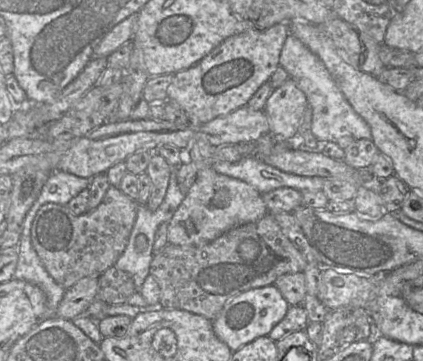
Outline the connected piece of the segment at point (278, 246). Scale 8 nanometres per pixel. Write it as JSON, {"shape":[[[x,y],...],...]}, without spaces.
{"shape":[[[267,213],[262,219],[237,226],[204,245],[168,243],[154,254],[149,274],[156,278],[160,286],[161,307],[186,310],[213,321],[223,306],[240,293],[273,285],[279,276],[303,272],[307,265],[273,214]]]}

